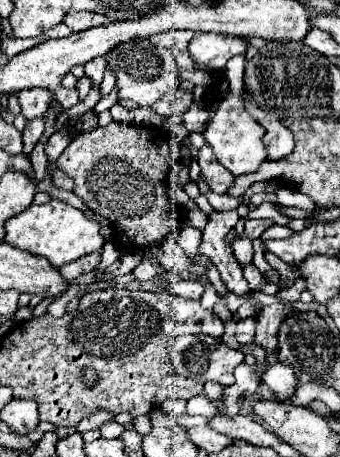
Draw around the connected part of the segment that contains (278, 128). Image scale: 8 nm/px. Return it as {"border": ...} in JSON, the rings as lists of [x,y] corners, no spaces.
{"border":[[[243,89],[243,99],[245,99],[245,109],[267,129],[265,147],[267,147],[269,159],[281,159],[289,155],[293,151],[293,133],[275,115],[259,109],[259,105],[253,101],[247,89]]]}

